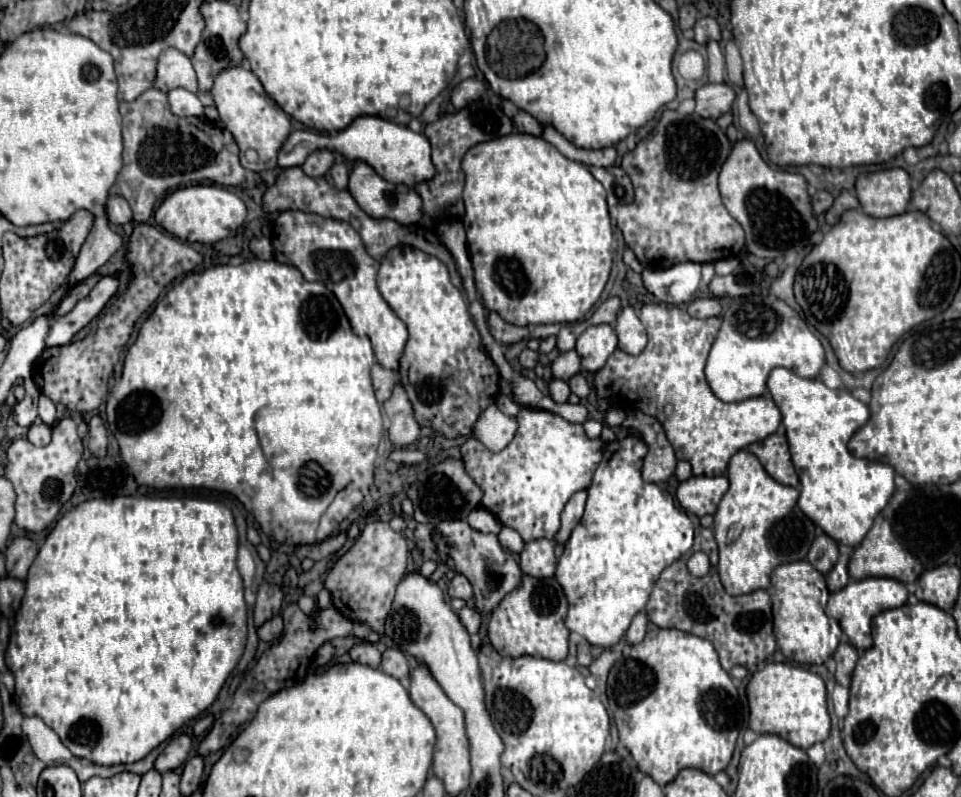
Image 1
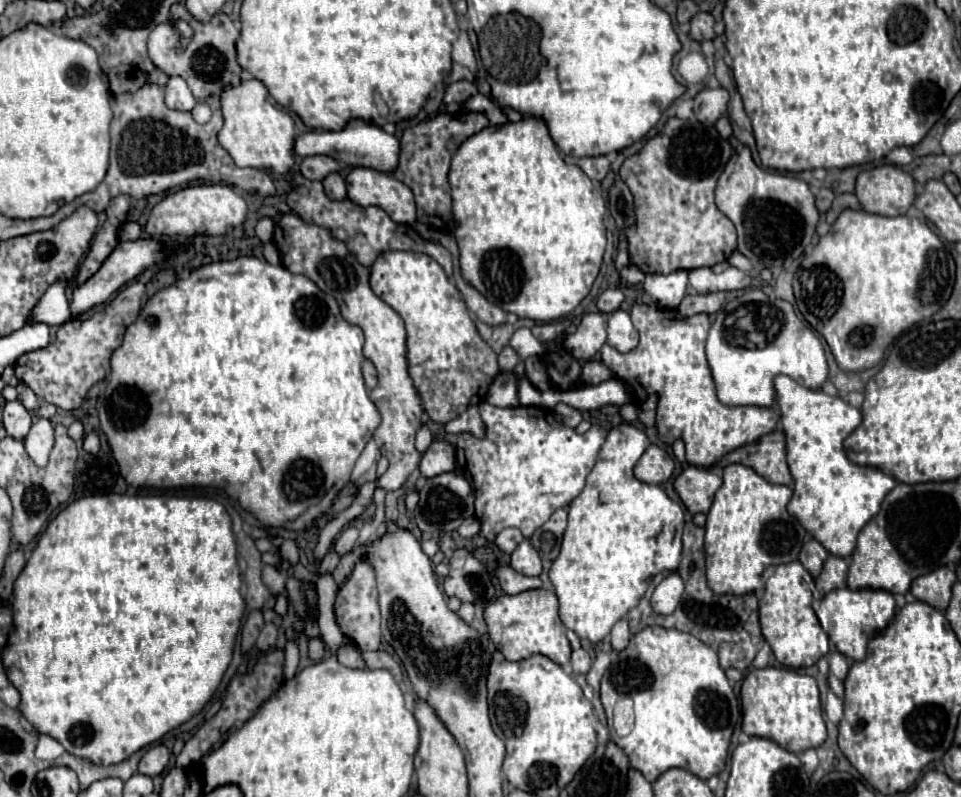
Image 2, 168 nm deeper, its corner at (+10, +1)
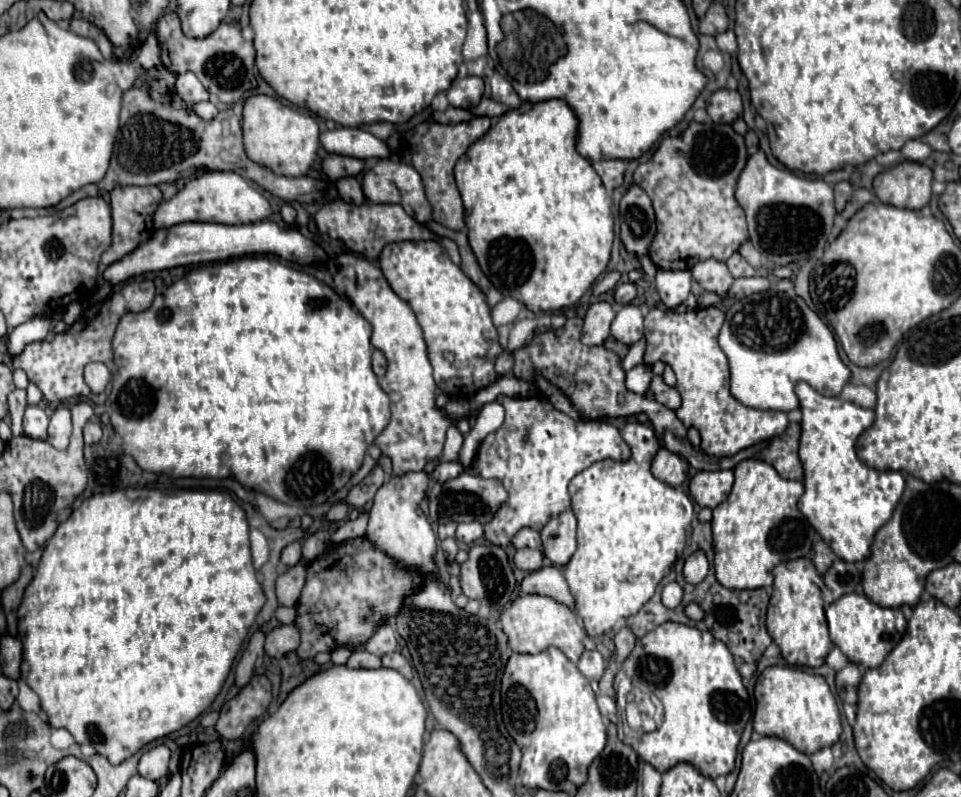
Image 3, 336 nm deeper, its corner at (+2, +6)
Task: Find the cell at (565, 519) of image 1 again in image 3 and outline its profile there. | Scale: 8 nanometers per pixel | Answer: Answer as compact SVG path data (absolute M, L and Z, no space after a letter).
M563 511L551 519L543 531L543 553L553 565L565 565L575 553L575 515L573 511Z

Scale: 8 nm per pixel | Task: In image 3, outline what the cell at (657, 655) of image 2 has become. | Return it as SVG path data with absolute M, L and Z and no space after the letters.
M673 621L661 623L637 639L635 649L615 675L615 683L623 675L647 681L649 691L663 703L663 725L639 739L637 755L645 763L665 773L675 763L685 761L711 779L733 771L737 745L751 719L751 709L743 679L723 641L717 641L709 631L699 631L689 625Z

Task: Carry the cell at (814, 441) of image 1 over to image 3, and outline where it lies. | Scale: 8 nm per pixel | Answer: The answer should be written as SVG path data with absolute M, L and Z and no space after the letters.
M803 381L795 385L795 393L803 413L799 459L805 471L805 493L799 499L799 511L829 543L837 557L845 561L863 561L869 555L875 531L891 517L899 503L905 479L899 471L877 471L867 467L855 455L855 441L873 423L873 409L859 407L841 397L825 397Z

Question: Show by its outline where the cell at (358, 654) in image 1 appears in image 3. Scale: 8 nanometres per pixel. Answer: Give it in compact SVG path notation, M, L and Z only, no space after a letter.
M355 651L349 661L347 661L347 667L365 667L365 669L377 669L381 667L381 659L377 655L371 655L367 651Z

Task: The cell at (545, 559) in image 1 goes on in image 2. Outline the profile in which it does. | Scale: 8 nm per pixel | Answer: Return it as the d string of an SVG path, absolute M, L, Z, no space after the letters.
M529 540L521 542L515 552L511 554L511 568L517 570L519 574L525 576L539 576L541 574L541 558L537 554L537 550L533 550L533 546L529 544Z

